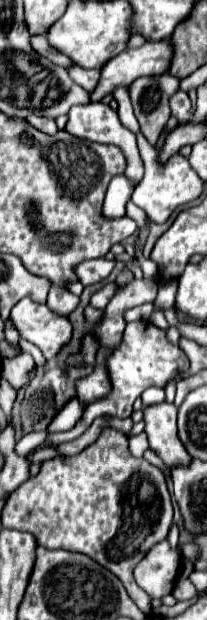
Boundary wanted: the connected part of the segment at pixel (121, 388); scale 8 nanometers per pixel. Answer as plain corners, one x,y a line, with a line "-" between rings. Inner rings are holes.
144,320
140,322
128,322
122,342
118,344
118,348
112,348
110,356
106,358
106,372
110,376
110,384
112,390
100,398
94,400
86,410
84,410
84,418
82,422
78,422
76,428
72,428
70,432
56,432
56,434
48,434
44,444
46,446
58,446
62,442
70,442
74,438
78,438
94,418
98,416
116,416
116,418
128,418
128,414
132,414
132,404
134,400
150,386
160,386
164,388
168,378
174,378
176,374
188,370
190,362
184,354
184,350
180,350
178,346
170,344
166,340
166,334
162,330
158,330
152,322
148,322
144,326

